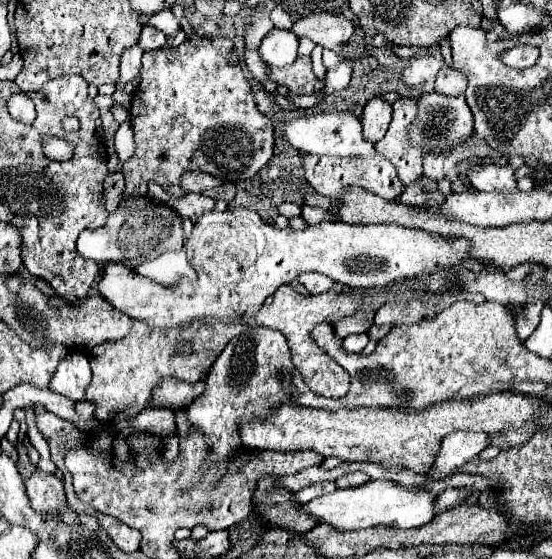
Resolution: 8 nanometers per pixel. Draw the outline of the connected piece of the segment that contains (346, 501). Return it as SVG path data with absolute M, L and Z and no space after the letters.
M368 480L356 488L336 490L304 504L304 512L312 514L320 522L334 526L336 530L364 530L370 526L398 526L398 528L420 528L436 516L436 494L428 490L408 490L392 480Z

